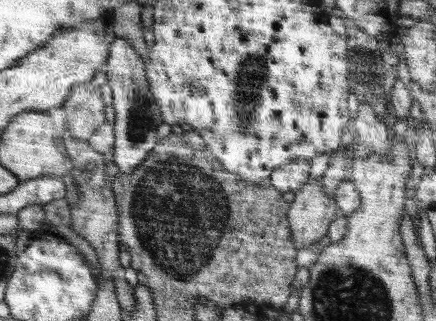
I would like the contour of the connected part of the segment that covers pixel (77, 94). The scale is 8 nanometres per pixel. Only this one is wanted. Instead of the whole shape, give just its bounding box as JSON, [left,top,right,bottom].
[61,81,105,139]

